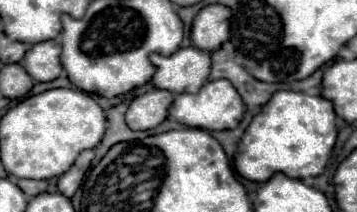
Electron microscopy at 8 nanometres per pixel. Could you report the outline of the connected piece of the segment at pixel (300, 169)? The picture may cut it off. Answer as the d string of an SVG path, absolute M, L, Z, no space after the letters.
M277 91L267 105L253 117L245 135L239 141L235 169L249 181L267 181L275 173L285 173L293 179L321 175L337 139L333 105L323 97L313 97L299 91Z

